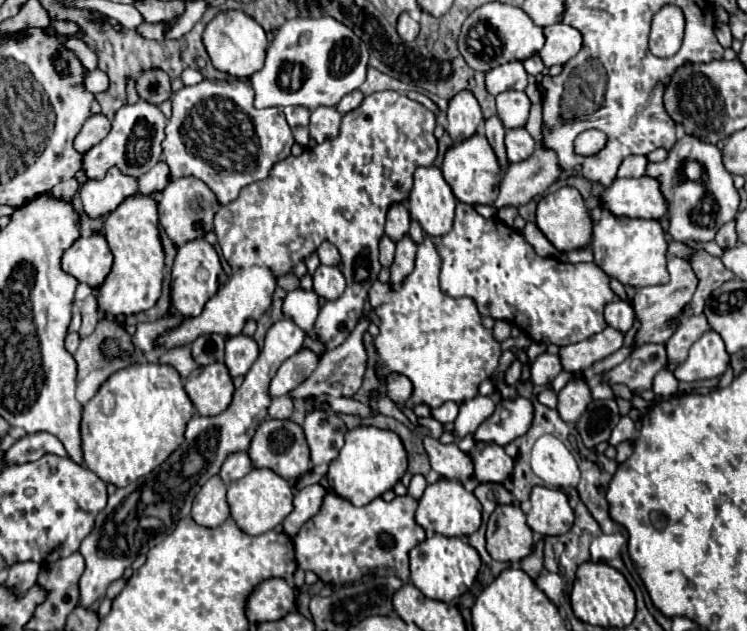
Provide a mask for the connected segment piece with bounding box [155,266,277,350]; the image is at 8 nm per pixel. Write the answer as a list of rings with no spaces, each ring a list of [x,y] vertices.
[[[251,266],[251,268],[239,268],[233,272],[233,276],[229,276],[217,290],[217,294],[205,304],[201,316],[195,318],[185,318],[179,326],[163,332],[157,340],[155,340],[155,348],[179,348],[179,346],[187,346],[193,340],[197,340],[203,334],[219,334],[219,336],[237,336],[241,334],[245,322],[249,318],[259,320],[271,306],[271,298],[273,292],[277,288],[277,278],[273,276],[273,272],[269,272],[269,268],[265,266]]]

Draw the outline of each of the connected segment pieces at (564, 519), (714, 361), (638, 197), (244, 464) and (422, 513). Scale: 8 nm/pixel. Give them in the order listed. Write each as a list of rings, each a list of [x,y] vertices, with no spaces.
[[[535,486],[531,492],[531,510],[527,524],[541,536],[561,536],[573,526],[573,510],[561,490]]]
[[[705,332],[689,350],[687,362],[675,368],[675,378],[679,382],[699,382],[707,378],[721,376],[729,366],[729,354],[717,332]]]
[[[619,178],[601,194],[603,206],[615,216],[663,220],[669,214],[669,204],[661,196],[657,178]]]
[[[233,452],[227,456],[225,464],[221,466],[219,476],[225,480],[225,484],[229,484],[233,480],[247,476],[251,470],[253,470],[253,464],[251,464],[249,454],[247,452]]]
[[[441,478],[425,488],[425,494],[421,496],[419,508],[415,512],[415,520],[425,528],[425,532],[437,532],[443,536],[469,536],[481,526],[481,504],[475,494],[463,488],[461,482]]]

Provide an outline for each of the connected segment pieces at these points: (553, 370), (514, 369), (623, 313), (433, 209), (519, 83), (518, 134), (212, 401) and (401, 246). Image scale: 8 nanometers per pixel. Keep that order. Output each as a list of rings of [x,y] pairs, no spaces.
[[[543,352],[531,364],[531,382],[537,384],[537,386],[547,386],[547,384],[551,384],[555,380],[555,376],[561,370],[563,370],[563,364],[561,364],[559,354]]]
[[[515,360],[511,366],[509,366],[509,370],[505,372],[505,384],[507,386],[515,386],[517,384],[517,380],[521,378],[521,368],[523,368],[523,364],[519,362],[519,360]]]
[[[615,300],[605,306],[605,322],[625,334],[627,330],[631,330],[631,326],[635,322],[635,312],[629,302]]]
[[[437,166],[417,168],[415,184],[409,194],[409,212],[417,220],[425,234],[443,236],[453,226],[457,198],[451,186],[443,180]]]
[[[509,62],[487,72],[487,92],[497,96],[505,90],[525,90],[527,72],[521,62]]]
[[[509,128],[505,132],[505,148],[509,162],[521,162],[533,154],[535,140],[525,128]]]
[[[223,362],[199,366],[185,382],[185,392],[201,416],[217,416],[233,400],[233,380]]]
[[[403,236],[397,242],[397,252],[395,260],[391,264],[391,288],[399,288],[403,278],[413,272],[415,266],[415,254],[417,254],[417,244],[411,240],[411,236]]]

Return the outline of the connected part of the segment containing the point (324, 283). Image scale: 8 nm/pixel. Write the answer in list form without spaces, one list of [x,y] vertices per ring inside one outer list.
[[[319,266],[313,272],[313,290],[325,300],[335,300],[345,290],[345,278],[339,266]]]

